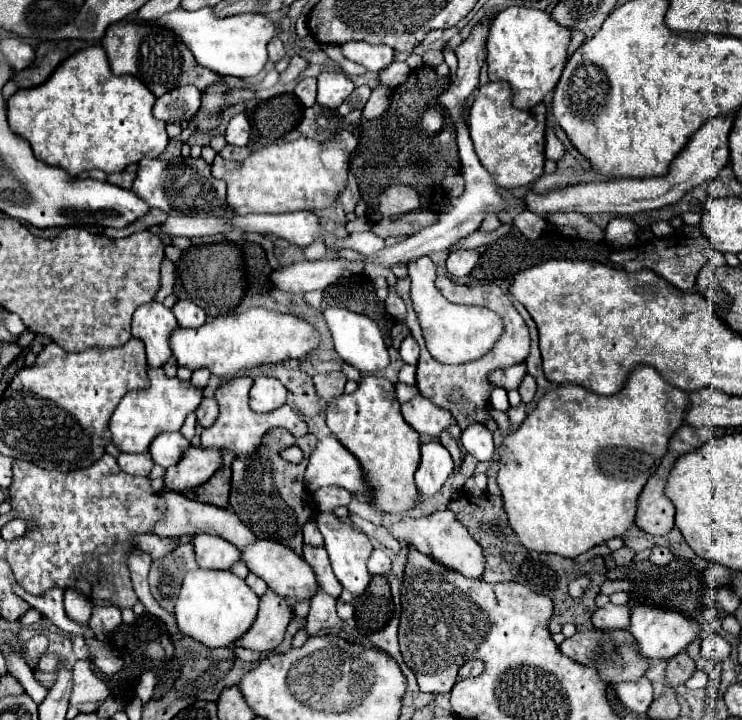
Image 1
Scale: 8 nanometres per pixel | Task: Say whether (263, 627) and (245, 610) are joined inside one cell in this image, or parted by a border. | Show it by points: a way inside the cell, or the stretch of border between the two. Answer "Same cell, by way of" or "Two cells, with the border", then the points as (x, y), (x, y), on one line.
Two cells, with the border (235, 647), (236, 642), (240, 640), (242, 636), (244, 636), (244, 634), (253, 626), (253, 623), (256, 621), (259, 610), (259, 597)

